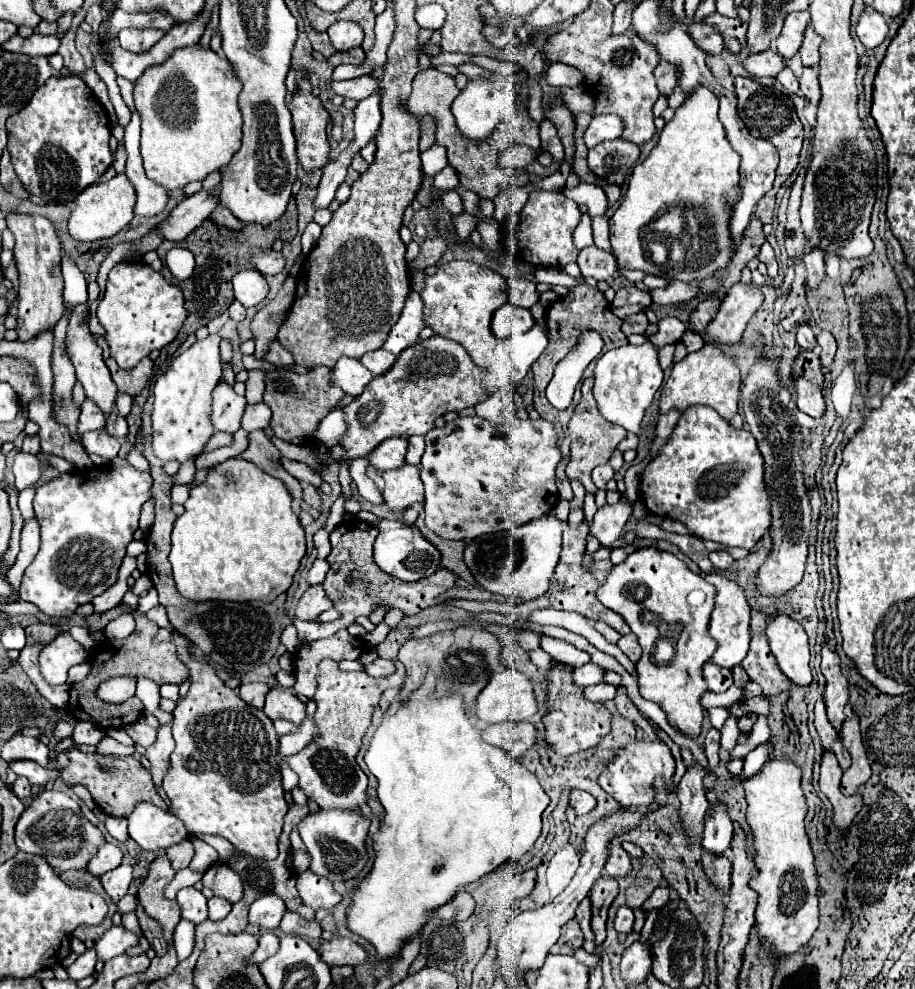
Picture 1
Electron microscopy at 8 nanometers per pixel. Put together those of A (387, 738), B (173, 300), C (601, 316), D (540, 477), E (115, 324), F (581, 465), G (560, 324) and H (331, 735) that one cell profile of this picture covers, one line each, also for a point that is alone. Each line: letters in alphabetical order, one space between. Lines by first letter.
A
B E
C G
D
F
H

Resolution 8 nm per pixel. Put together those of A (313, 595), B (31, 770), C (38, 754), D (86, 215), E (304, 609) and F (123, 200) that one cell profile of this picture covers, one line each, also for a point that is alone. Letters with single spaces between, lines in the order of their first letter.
A E
B
C
D F

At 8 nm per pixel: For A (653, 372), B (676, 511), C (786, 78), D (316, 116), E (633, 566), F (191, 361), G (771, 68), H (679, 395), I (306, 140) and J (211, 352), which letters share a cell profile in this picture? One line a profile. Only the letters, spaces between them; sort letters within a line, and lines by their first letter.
A
B
C
D I
E
F J
G
H

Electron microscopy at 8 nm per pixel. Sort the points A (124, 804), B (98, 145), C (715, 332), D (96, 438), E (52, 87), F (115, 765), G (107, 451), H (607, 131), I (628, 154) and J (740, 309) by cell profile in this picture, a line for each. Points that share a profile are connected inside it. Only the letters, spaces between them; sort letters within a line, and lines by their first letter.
A F
B E
C J
D G
H
I

